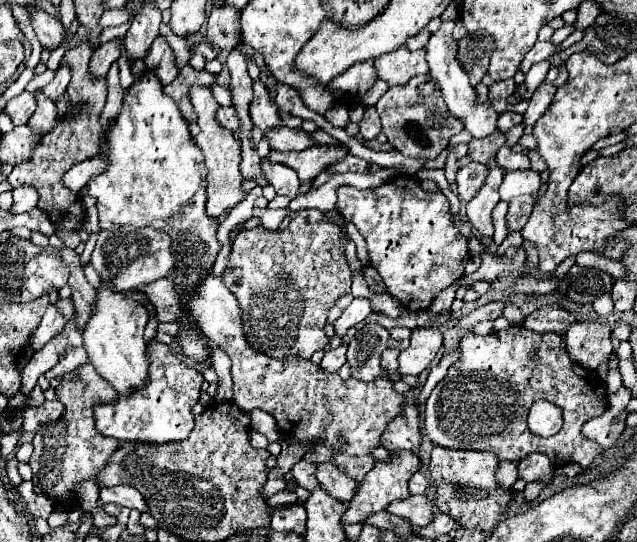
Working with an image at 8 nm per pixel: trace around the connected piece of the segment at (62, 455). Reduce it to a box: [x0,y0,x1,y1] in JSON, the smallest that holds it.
[29,364,121,510]

